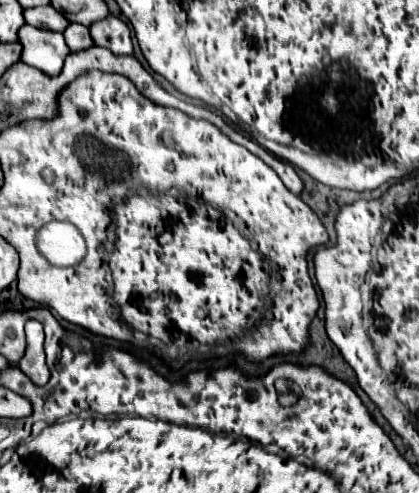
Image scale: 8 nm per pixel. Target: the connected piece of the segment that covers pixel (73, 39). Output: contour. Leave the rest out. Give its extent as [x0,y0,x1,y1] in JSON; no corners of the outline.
[64,24,94,50]

